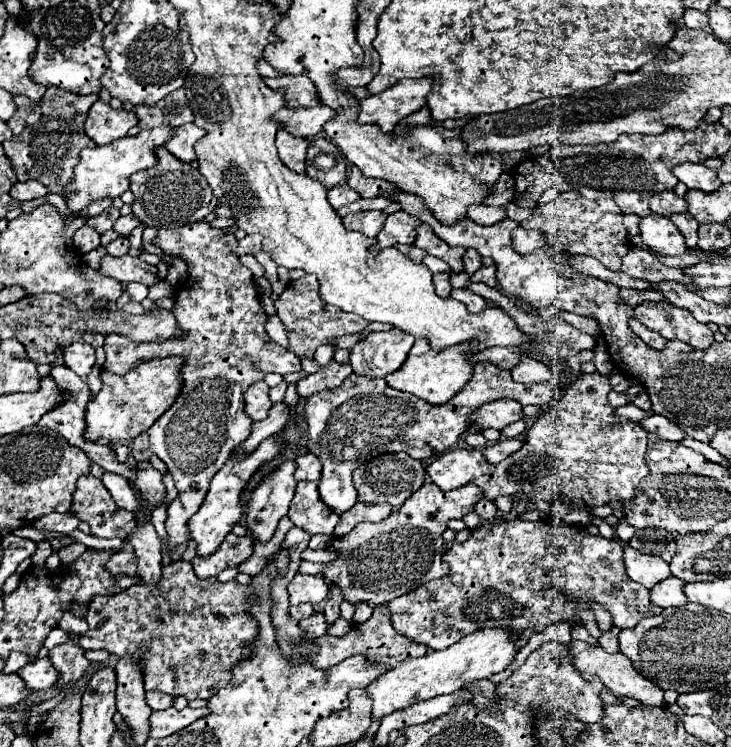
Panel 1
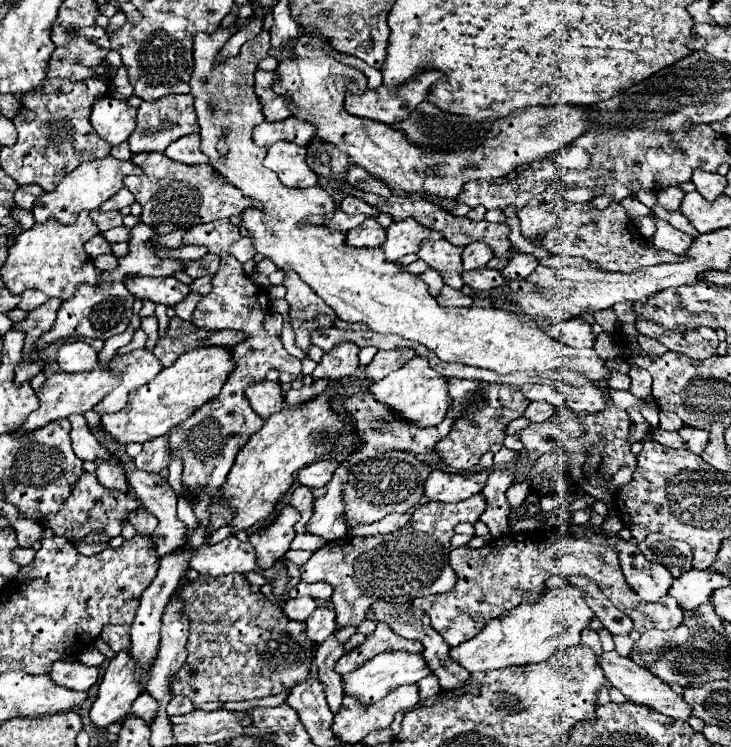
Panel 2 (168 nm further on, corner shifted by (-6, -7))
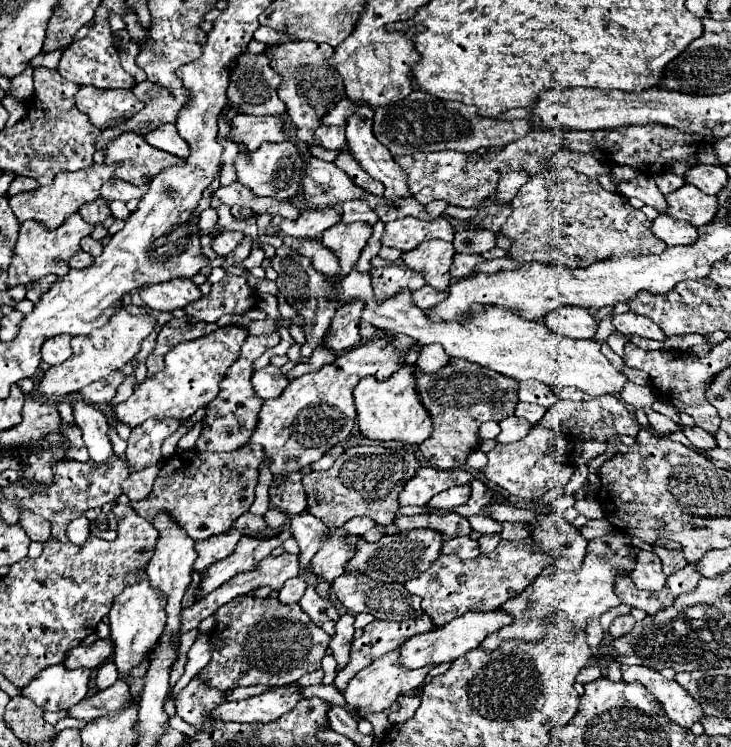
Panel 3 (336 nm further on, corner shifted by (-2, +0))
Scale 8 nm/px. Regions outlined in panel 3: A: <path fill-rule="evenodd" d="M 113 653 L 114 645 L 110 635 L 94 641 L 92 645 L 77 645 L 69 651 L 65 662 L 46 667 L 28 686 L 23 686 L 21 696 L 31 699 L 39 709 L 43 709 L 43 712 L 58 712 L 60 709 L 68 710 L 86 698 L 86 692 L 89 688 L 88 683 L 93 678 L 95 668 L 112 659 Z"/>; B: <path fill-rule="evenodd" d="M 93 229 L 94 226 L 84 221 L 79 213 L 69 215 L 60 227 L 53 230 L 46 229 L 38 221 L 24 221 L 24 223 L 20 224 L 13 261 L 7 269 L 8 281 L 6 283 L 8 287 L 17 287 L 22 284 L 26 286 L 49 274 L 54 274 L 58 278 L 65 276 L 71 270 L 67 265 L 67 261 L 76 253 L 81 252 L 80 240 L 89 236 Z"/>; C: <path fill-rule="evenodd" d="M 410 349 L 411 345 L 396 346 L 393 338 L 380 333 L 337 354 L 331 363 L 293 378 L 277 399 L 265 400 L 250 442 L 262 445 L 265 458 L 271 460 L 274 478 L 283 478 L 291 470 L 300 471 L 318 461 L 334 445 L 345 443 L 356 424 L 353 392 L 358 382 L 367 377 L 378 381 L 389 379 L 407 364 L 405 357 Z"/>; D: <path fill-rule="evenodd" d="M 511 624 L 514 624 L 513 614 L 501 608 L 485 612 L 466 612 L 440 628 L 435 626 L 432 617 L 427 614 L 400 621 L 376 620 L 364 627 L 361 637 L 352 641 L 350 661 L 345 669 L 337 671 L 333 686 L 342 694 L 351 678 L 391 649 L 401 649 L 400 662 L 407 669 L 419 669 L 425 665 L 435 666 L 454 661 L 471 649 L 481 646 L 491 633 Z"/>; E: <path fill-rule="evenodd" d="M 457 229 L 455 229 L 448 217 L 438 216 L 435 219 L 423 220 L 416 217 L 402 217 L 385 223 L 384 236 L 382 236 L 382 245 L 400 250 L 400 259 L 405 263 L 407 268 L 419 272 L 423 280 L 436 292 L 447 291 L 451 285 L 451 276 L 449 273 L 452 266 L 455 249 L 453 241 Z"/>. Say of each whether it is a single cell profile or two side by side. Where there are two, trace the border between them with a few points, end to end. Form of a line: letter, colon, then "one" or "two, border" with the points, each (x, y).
A: two, border (64, 663), (70, 668), (85, 666), (94, 671)
B: one
C: one
D: two, border (436, 627), (411, 636), (399, 648)
E: two, border (452, 242), (441, 239), (424, 240), (412, 250), (405, 250), (403, 252)

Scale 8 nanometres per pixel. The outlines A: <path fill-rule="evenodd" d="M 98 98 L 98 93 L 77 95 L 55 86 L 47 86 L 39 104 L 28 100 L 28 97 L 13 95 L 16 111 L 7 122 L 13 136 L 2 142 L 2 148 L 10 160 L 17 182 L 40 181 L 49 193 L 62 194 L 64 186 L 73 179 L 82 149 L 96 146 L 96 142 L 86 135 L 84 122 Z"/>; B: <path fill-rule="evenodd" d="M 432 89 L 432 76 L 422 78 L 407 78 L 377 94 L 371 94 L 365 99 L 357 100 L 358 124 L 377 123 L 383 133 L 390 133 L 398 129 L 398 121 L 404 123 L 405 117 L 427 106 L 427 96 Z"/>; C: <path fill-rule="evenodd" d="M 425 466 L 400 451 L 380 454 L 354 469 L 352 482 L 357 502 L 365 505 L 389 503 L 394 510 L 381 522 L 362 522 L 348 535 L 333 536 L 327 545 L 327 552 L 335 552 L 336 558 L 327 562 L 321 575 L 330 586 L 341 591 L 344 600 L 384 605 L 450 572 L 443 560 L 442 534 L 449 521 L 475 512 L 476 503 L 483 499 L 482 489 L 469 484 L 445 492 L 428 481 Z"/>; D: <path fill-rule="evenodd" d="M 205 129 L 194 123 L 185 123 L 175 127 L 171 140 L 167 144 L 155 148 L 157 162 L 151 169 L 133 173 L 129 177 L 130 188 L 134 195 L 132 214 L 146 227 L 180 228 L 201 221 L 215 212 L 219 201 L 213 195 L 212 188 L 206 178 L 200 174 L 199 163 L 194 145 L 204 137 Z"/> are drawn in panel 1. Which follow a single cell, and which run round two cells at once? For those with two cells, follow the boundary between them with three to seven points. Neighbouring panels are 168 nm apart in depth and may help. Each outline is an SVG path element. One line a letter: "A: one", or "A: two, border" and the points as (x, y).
A: one
B: one
C: two, border (427, 481), (399, 507), (394, 509)
D: two, border (163, 145), (173, 156), (183, 161), (196, 160)

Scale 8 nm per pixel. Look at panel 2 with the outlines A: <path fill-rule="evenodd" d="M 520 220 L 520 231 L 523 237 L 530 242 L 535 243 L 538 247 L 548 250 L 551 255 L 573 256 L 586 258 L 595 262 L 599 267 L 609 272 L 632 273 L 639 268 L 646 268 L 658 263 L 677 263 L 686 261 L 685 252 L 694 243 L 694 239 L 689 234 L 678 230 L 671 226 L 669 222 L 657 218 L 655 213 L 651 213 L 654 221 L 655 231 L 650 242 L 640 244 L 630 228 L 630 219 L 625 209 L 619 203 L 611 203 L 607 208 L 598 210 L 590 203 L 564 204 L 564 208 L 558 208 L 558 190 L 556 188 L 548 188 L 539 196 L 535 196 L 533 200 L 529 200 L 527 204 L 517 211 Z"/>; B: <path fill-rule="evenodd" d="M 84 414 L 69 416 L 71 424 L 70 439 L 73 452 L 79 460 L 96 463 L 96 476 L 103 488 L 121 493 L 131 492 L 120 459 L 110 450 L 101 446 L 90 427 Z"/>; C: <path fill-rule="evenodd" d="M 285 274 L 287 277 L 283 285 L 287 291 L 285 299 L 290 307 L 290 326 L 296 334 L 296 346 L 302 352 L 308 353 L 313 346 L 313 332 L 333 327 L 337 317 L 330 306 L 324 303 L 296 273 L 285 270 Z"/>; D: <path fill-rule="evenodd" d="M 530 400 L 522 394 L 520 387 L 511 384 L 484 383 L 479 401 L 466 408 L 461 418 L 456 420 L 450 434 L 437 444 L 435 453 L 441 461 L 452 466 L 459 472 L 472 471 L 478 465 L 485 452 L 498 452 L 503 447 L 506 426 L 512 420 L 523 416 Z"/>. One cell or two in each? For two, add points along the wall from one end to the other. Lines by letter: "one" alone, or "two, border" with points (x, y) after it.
A: two, border (649, 242), (656, 248), (684, 255)
B: two, border (96, 463), (98, 461), (110, 461), (122, 467)
C: one
D: one

